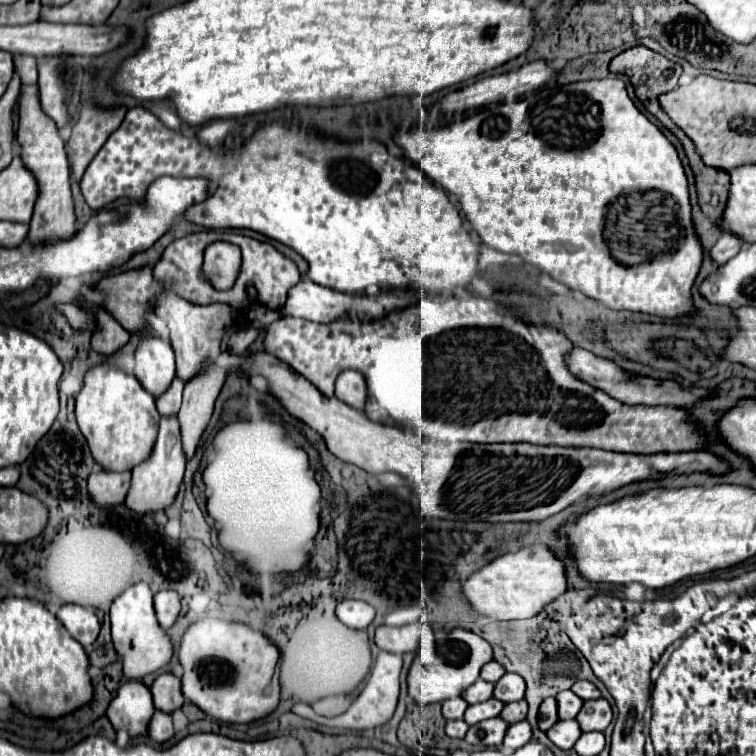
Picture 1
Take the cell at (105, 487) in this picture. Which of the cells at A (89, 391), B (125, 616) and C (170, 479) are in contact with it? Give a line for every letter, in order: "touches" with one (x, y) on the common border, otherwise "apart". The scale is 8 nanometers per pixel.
A: touches (113, 470)
B: apart
C: touches (129, 486)

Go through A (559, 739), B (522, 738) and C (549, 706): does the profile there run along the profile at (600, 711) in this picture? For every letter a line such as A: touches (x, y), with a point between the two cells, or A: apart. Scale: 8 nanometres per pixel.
A: touches (579, 725)
B: apart
C: apart

